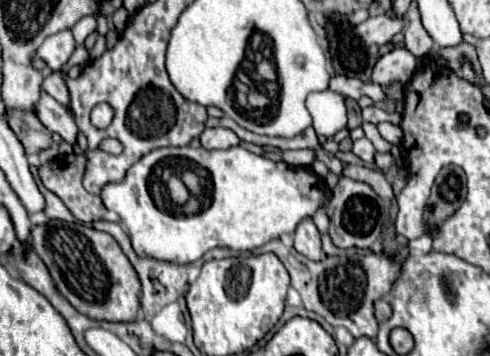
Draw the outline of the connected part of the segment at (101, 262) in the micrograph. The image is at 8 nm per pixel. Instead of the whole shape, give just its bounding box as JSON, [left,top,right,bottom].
[33,221,141,323]

